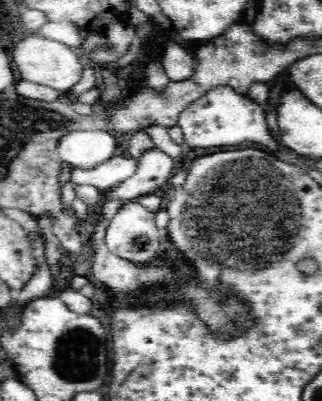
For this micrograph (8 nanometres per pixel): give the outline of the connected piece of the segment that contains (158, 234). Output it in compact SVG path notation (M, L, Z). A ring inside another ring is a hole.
M134 200L121 204L106 228L105 242L108 249L118 257L137 263L163 256L168 247L167 232L156 226L154 212Z

